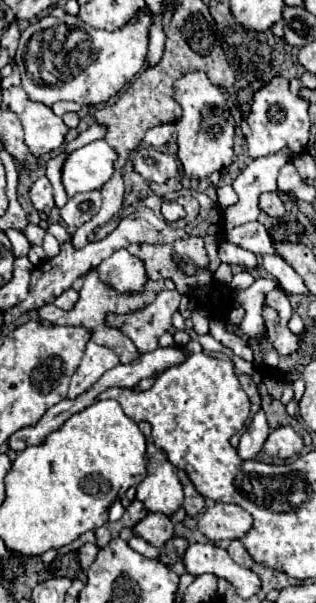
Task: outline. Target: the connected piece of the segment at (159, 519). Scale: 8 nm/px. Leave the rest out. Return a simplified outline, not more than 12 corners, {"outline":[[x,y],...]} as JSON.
{"outline":[[147,514],[133,526],[133,536],[155,548],[173,536],[165,514]]}

